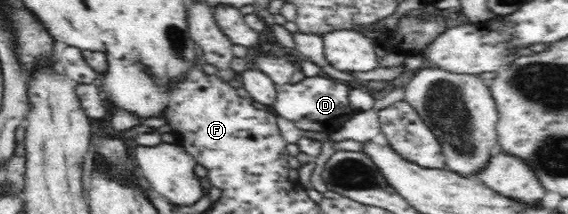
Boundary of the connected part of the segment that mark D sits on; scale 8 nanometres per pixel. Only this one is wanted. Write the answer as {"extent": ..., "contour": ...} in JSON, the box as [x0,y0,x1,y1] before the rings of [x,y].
{"extent":[273,77,360,133],"contour":[[[306,77],[300,83],[286,83],[276,86],[275,89],[277,90],[277,99],[273,107],[276,115],[293,121],[300,129],[329,133],[360,113],[350,107],[348,87],[324,77]]]}

